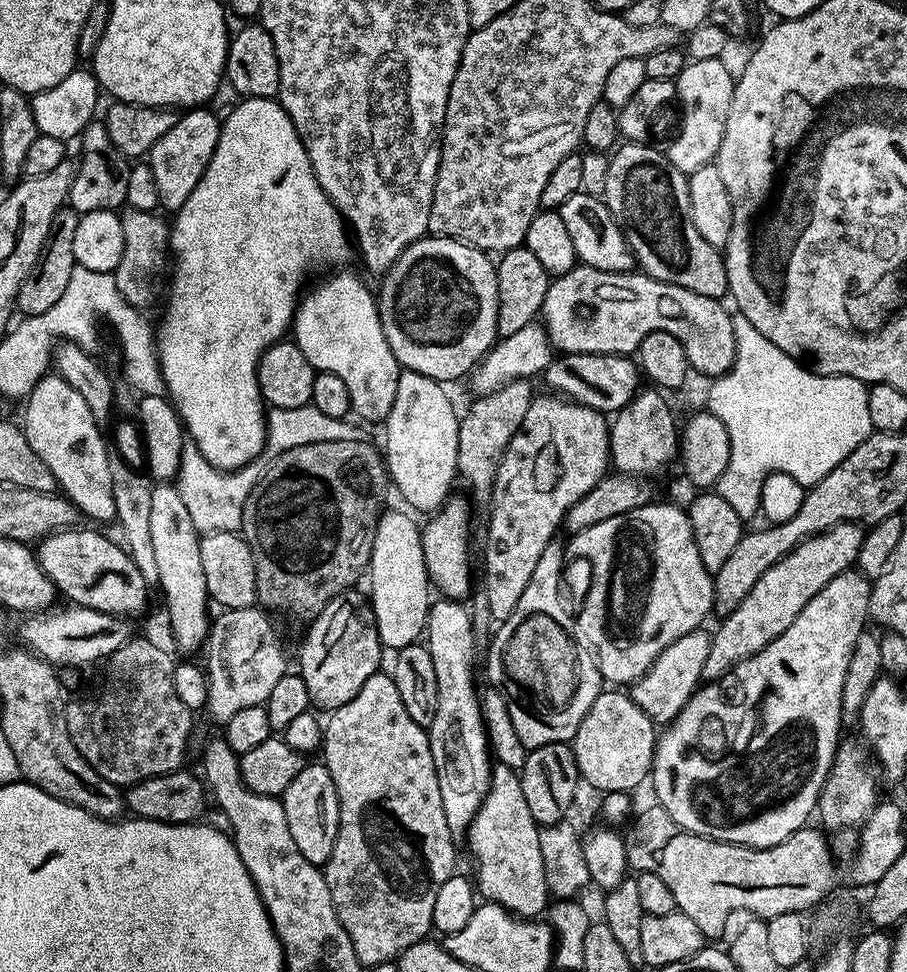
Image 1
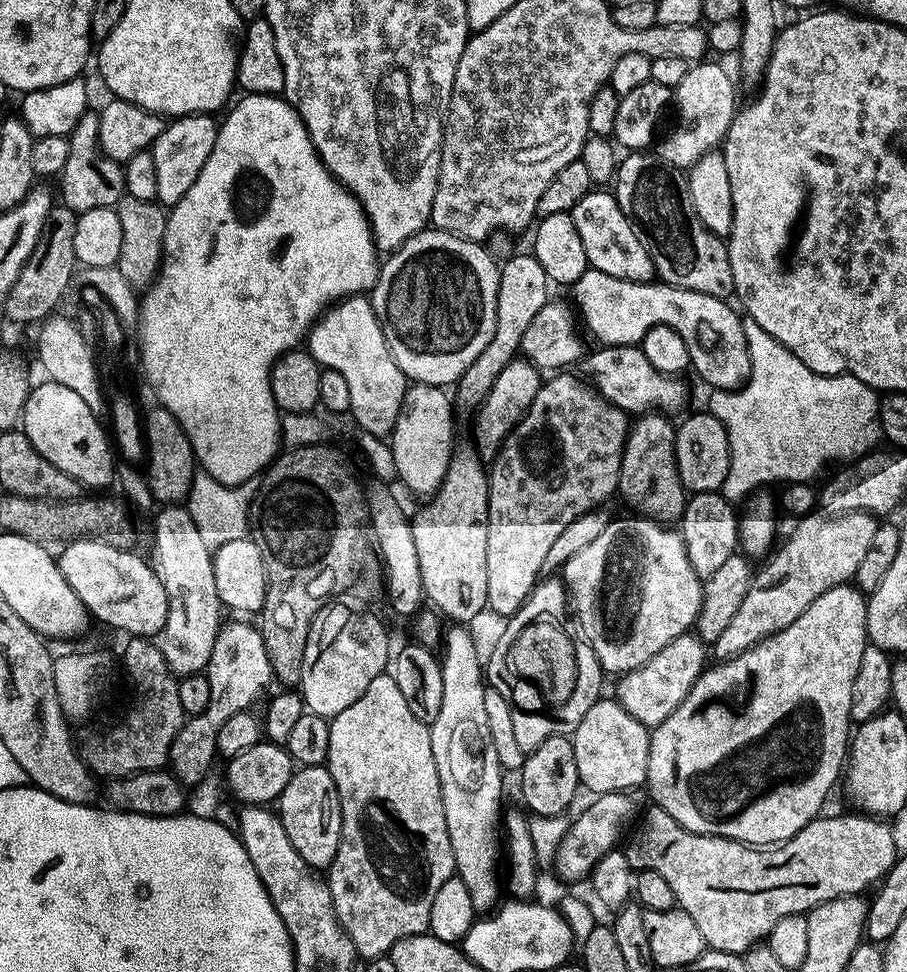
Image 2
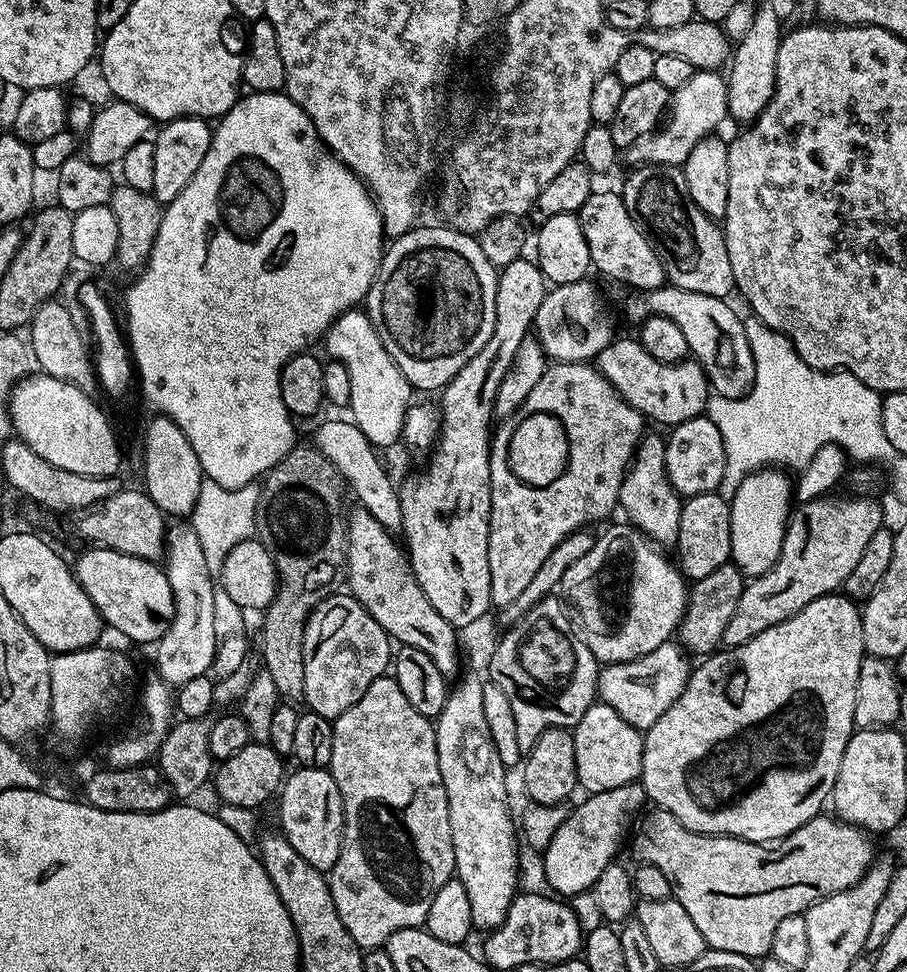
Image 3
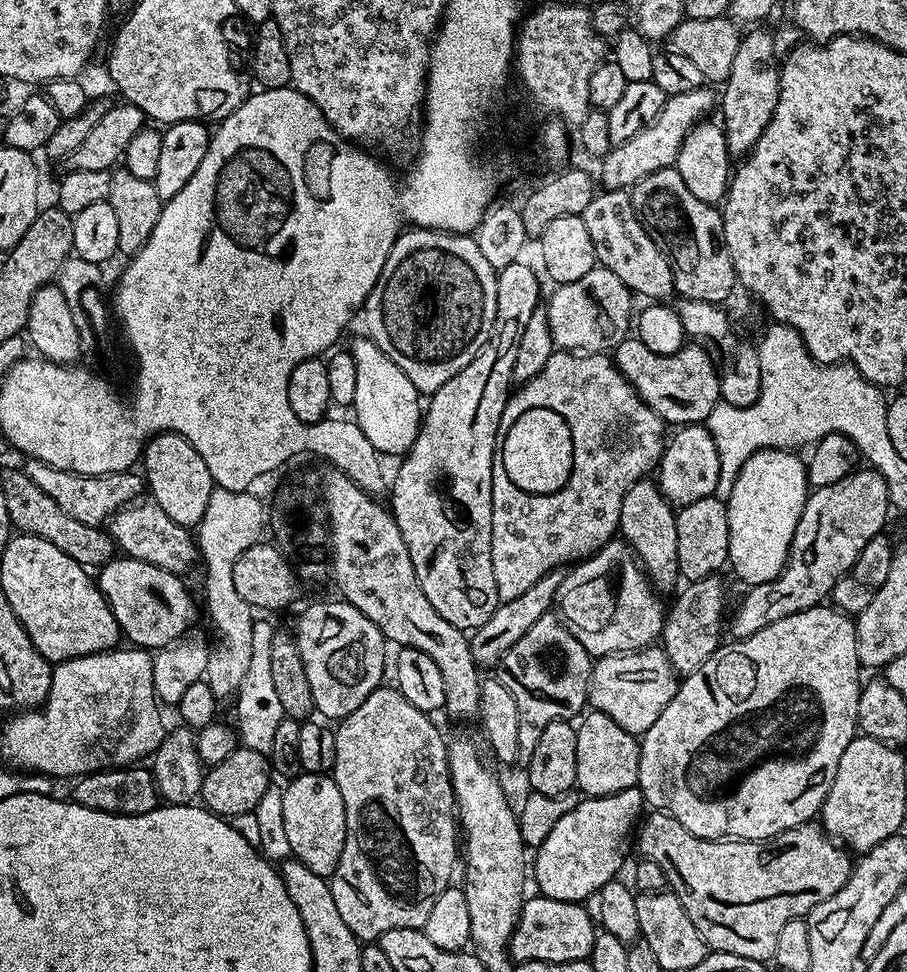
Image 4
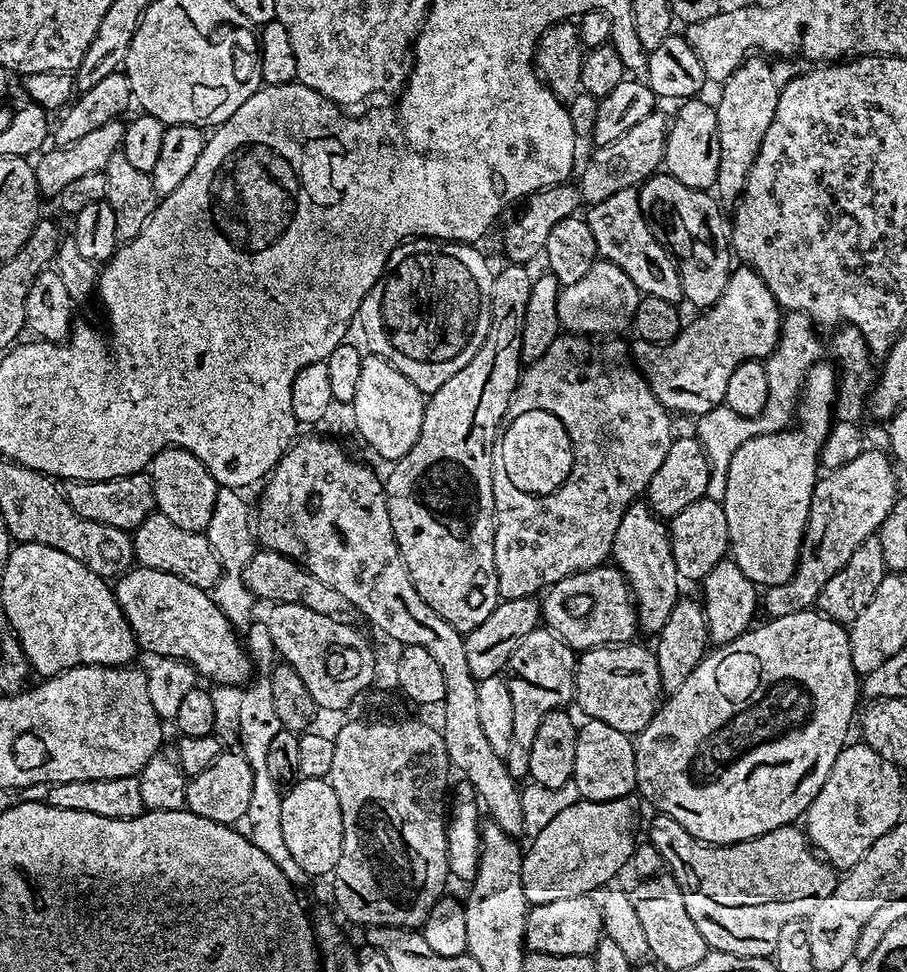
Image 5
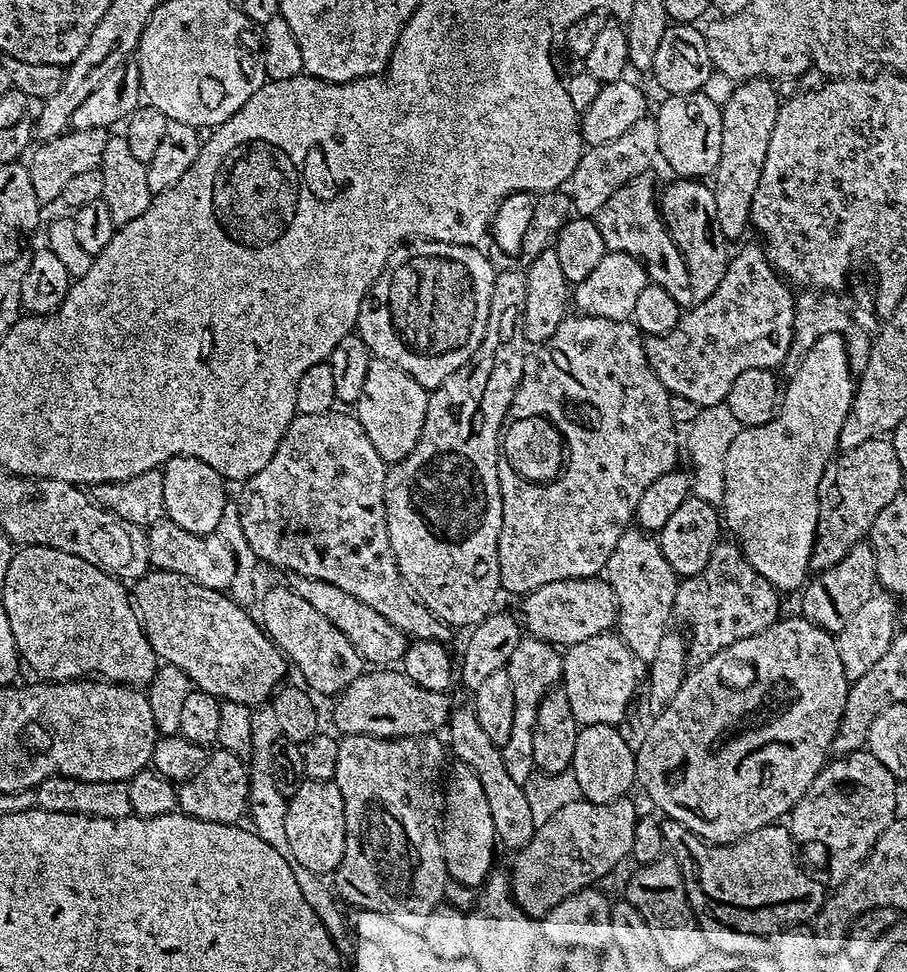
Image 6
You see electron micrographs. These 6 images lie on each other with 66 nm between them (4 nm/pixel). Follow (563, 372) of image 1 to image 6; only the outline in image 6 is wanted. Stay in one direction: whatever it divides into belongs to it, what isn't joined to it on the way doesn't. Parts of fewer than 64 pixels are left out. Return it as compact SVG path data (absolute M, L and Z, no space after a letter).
M759 243L748 244L740 253L733 255L728 262L726 278L718 285L718 290L710 298L694 303L681 315L678 326L664 336L650 336L644 341L646 358L658 374L662 386L676 398L696 404L697 409L723 404L734 386L738 374L746 370L779 369L784 359L792 356L794 338L794 318L796 317L796 296L787 280L772 267L768 253Z

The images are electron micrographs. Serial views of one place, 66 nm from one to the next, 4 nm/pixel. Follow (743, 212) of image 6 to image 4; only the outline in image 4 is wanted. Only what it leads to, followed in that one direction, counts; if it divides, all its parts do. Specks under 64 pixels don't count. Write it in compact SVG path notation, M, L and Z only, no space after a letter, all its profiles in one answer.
M764 26L753 27L741 35L738 54L734 54L734 62L730 62L730 74L722 84L724 97L718 100L718 112L720 108L724 115L722 127L729 157L747 157L758 138L762 138L762 130L766 130L778 106L781 67L781 61L776 61L776 40Z

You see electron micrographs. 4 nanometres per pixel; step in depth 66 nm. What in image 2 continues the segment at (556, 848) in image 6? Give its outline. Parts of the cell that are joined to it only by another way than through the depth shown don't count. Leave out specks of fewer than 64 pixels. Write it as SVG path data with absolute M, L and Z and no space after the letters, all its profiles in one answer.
M639 789L599 793L593 799L595 801L590 803L578 818L576 816L571 821L571 826L557 850L554 871L556 870L557 874L568 882L574 882L583 877L585 879L591 873L593 866L617 845L615 842L620 838L623 839L629 827L628 822L635 821L642 802L641 794L643 793Z

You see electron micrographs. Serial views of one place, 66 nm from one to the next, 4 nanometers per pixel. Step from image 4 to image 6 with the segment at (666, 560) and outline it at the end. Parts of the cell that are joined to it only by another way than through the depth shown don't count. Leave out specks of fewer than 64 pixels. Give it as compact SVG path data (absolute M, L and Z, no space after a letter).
M630 526L618 538L614 554L603 570L608 584L616 595L618 635L633 652L637 661L647 662L654 658L662 638L669 632L674 620L674 594L678 577L676 571L662 558L657 537L639 527Z

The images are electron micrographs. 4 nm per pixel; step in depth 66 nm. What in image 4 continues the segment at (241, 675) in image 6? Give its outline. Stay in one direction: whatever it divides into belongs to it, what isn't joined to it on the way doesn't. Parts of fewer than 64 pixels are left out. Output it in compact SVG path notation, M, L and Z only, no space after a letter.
M113 558L98 572L100 592L106 598L121 633L127 639L129 636L132 639L129 641L135 647L145 650L167 648L169 644L174 644L189 635L188 627L196 620L196 604L192 601L187 586L180 580L183 579L177 573L167 572L158 566L150 566L150 562L138 562L127 558Z

